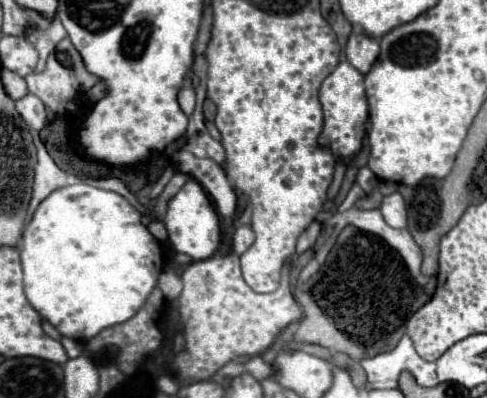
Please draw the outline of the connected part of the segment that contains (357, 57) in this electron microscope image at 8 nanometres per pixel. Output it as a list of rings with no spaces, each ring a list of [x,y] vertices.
[[[359,31],[357,35],[351,33],[345,47],[345,55],[347,61],[365,75],[367,69],[371,69],[371,61],[375,61],[375,57],[379,55],[379,41]]]

